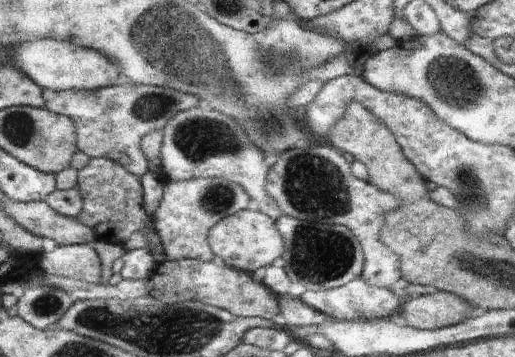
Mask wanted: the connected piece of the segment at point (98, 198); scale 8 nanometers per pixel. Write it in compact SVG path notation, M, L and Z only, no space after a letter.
M91 158L85 168L77 171L76 187L83 201L76 220L91 227L100 240L122 245L150 219L143 205L140 177L126 171L118 162L106 158Z

